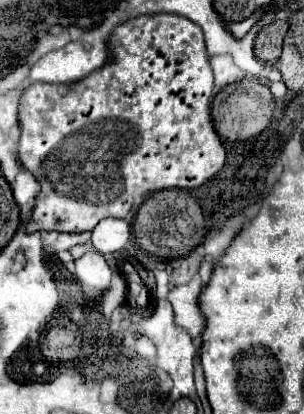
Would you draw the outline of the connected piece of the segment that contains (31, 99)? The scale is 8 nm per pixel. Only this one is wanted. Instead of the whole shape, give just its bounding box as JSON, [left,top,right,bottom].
[19,16,225,232]

